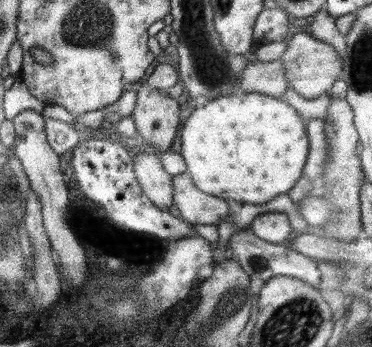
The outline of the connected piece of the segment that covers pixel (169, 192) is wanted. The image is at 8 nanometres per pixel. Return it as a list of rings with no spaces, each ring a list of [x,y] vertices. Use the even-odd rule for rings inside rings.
[[[140,151],[133,156],[134,172],[143,192],[152,200],[152,203],[159,208],[167,209],[174,205],[173,177],[167,173],[162,166],[160,158],[156,154]]]

